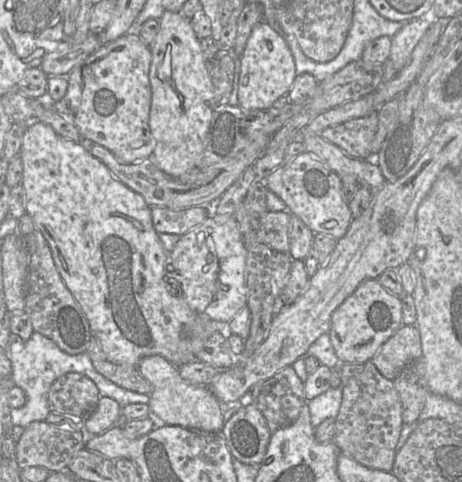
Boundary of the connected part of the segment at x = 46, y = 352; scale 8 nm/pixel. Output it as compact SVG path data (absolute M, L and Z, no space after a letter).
M34 331L26 341L15 339L11 334L11 341L7 352L11 363L11 379L13 384L21 388L26 396L26 402L22 407L17 409L11 408L11 422L14 426L25 428L32 422L45 421L50 413L48 407L49 389L55 380L69 372L81 373L90 378L96 384L101 397L113 398L121 408L133 403L149 404L150 395L124 389L97 372L86 352L77 355L67 354L52 340L38 332Z

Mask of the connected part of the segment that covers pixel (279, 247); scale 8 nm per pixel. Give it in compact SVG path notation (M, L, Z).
M267 210L259 217L259 228L256 231L259 242L275 252L289 253L289 223L291 213L286 211L272 212Z

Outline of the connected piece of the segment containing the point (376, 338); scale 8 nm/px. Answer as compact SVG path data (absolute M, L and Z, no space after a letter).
M367 279L333 313L329 336L340 362L365 363L402 325L401 297L389 292L378 279Z

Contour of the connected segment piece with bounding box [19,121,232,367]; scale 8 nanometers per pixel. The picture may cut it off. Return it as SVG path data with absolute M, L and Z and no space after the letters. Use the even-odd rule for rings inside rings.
M34 121L28 124L24 133L19 157L23 163L21 184L26 194L26 213L31 216L36 227L47 240L61 278L83 311L89 323L92 336L98 340L103 352L111 362L137 366L142 358L160 355L173 365L180 367L184 364L199 361L196 358L199 349L203 346L206 337L215 331L219 331L223 335L225 333L232 335L227 331L228 323L213 321L207 315L192 310L185 299L178 294L176 284L170 278L167 278L169 252L164 248L159 239L159 234L153 227L151 207L145 202L142 195L116 179L107 166L90 153L88 145L85 142L63 138L49 125L40 121Z

